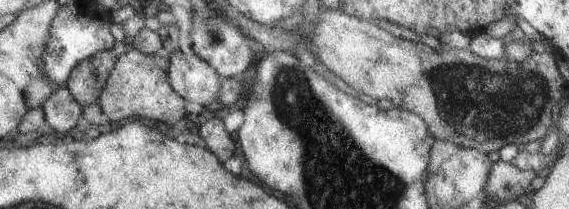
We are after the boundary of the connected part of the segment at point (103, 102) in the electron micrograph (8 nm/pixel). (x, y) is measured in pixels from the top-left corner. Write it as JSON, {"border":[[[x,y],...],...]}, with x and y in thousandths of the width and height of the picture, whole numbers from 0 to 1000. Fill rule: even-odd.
{"border":[[[228,234],[206,273],[170,474],[172,512],[192,584],[227,560],[251,560],[297,603],[327,545],[322,474],[299,426],[292,373],[297,278],[278,258],[257,263]]]}

